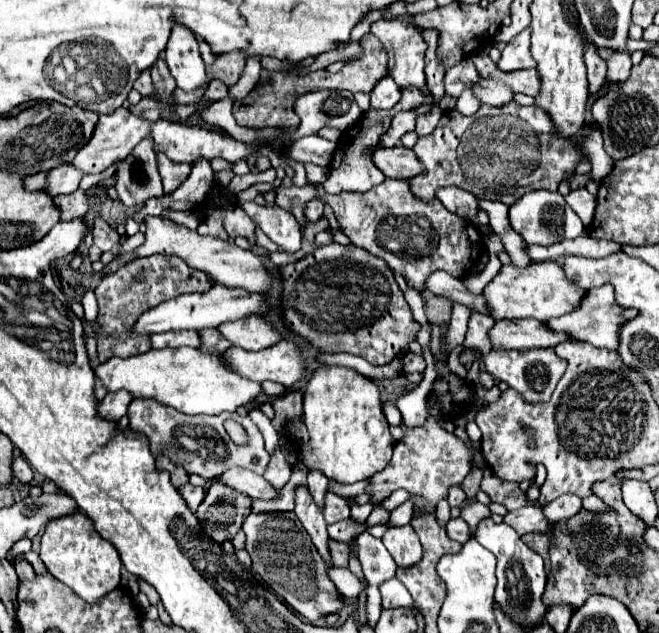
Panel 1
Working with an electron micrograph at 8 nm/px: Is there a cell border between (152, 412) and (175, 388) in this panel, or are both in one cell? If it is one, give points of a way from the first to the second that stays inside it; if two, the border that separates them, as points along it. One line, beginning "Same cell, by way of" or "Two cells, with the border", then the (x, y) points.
Two cells, with the border (132, 400), (150, 399), (151, 401), (162, 403), (162, 406), (171, 407)

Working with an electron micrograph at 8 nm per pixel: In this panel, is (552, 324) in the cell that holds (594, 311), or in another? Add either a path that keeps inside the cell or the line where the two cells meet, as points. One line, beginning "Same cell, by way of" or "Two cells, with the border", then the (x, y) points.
Same cell, by way of (574, 321)

